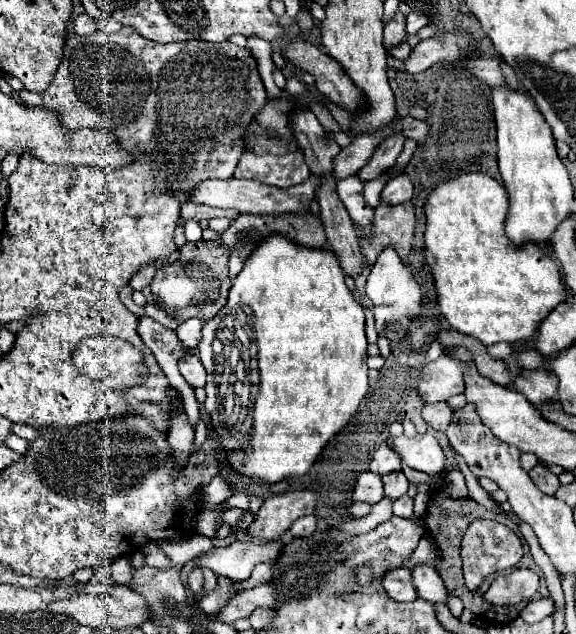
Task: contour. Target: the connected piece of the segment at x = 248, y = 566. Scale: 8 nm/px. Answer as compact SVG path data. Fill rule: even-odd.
M253 539L235 541L227 547L211 547L201 553L195 563L197 567L211 569L217 577L227 577L231 581L249 579L253 567L263 561L275 561L277 553L281 553L281 543L255 543Z

